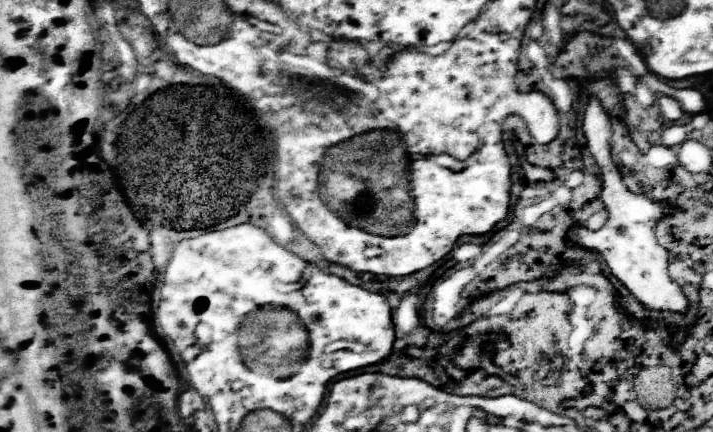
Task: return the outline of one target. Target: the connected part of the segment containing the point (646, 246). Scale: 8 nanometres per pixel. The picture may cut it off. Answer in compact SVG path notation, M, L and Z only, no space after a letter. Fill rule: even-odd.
M595 98L589 100L589 106L585 110L583 130L587 136L587 148L601 168L601 178L603 178L601 200L607 208L609 220L601 230L589 230L589 228L573 226L567 236L571 236L571 240L575 244L597 250L605 258L613 276L617 276L617 280L621 280L629 288L629 292L635 294L635 298L641 304L645 304L653 310L687 312L687 298L683 296L681 288L669 278L665 248L659 246L657 238L655 238L657 220L663 214L669 214L671 208L665 204L659 204L659 202L651 202L647 196L637 196L623 184L623 178L611 160L611 144L609 144L611 122Z

